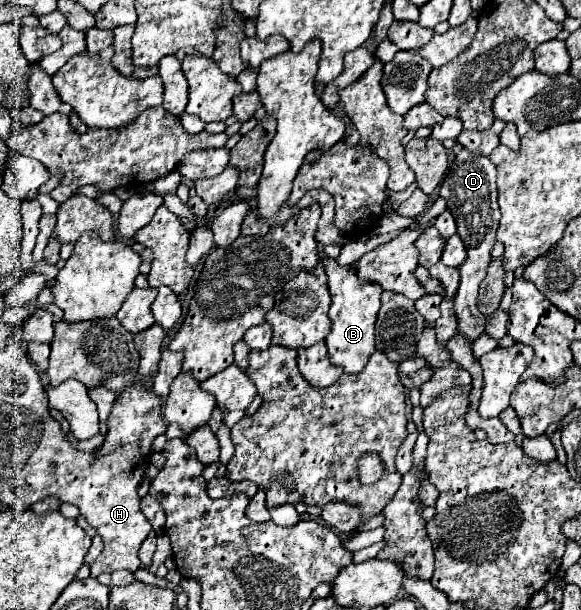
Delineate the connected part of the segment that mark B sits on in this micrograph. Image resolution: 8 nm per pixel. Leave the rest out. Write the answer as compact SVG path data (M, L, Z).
M318 250L320 260L324 262L326 276L328 276L328 288L332 294L332 306L330 306L330 320L332 328L326 336L326 348L328 356L334 364L342 366L346 374L360 374L368 362L368 358L374 354L374 324L380 310L380 294L382 288L376 282L360 280L354 266L340 266L334 258L324 256L322 250Z

